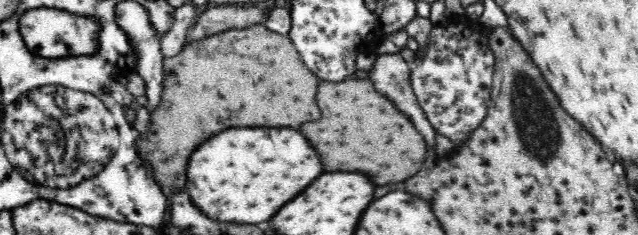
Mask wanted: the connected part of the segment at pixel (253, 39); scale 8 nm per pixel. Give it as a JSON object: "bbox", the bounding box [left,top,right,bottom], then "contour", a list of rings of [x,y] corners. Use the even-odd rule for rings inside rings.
{"bbox":[137,24,319,197],"contour":[[[265,24],[251,25],[245,29],[229,29],[207,36],[195,43],[186,44],[181,53],[164,58],[164,79],[161,103],[149,109],[151,123],[147,131],[137,137],[141,160],[151,166],[155,180],[165,196],[169,197],[177,187],[185,187],[185,159],[195,147],[195,141],[211,137],[223,129],[235,125],[267,125],[267,127],[293,127],[297,129],[305,121],[315,121],[319,109],[315,105],[317,77],[305,67],[289,35],[270,30]]]}

